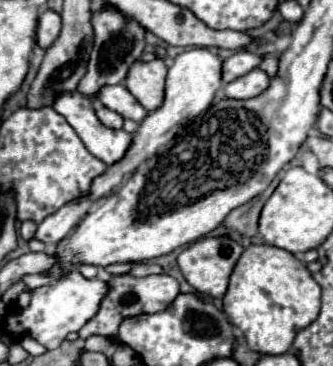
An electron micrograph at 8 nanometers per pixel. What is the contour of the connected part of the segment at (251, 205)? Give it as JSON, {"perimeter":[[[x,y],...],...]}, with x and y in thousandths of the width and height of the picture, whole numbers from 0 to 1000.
{"perimeter":[[[835,475],[823,486],[823,497],[787,525],[775,530],[775,541],[757,541],[751,552],[703,568],[685,590],[679,590],[679,607],[673,617],[691,623],[691,628],[709,628],[715,639],[727,645],[769,645],[775,639],[775,596],[781,596],[781,579],[787,579],[787,563],[799,557],[799,546],[817,536],[823,514],[835,508],[847,475]]]}

